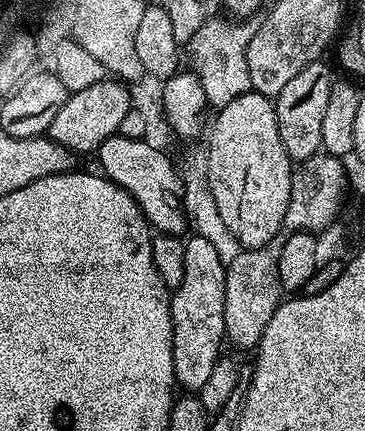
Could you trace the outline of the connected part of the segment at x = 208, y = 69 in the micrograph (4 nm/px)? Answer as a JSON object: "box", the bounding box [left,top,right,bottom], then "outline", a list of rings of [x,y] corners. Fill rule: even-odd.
{"box":[189,18,254,109],"outline":[[[208,18],[200,25],[189,44],[192,70],[201,81],[206,102],[217,109],[252,90],[247,66],[247,47],[253,38],[254,26],[247,21],[227,19]]]}

